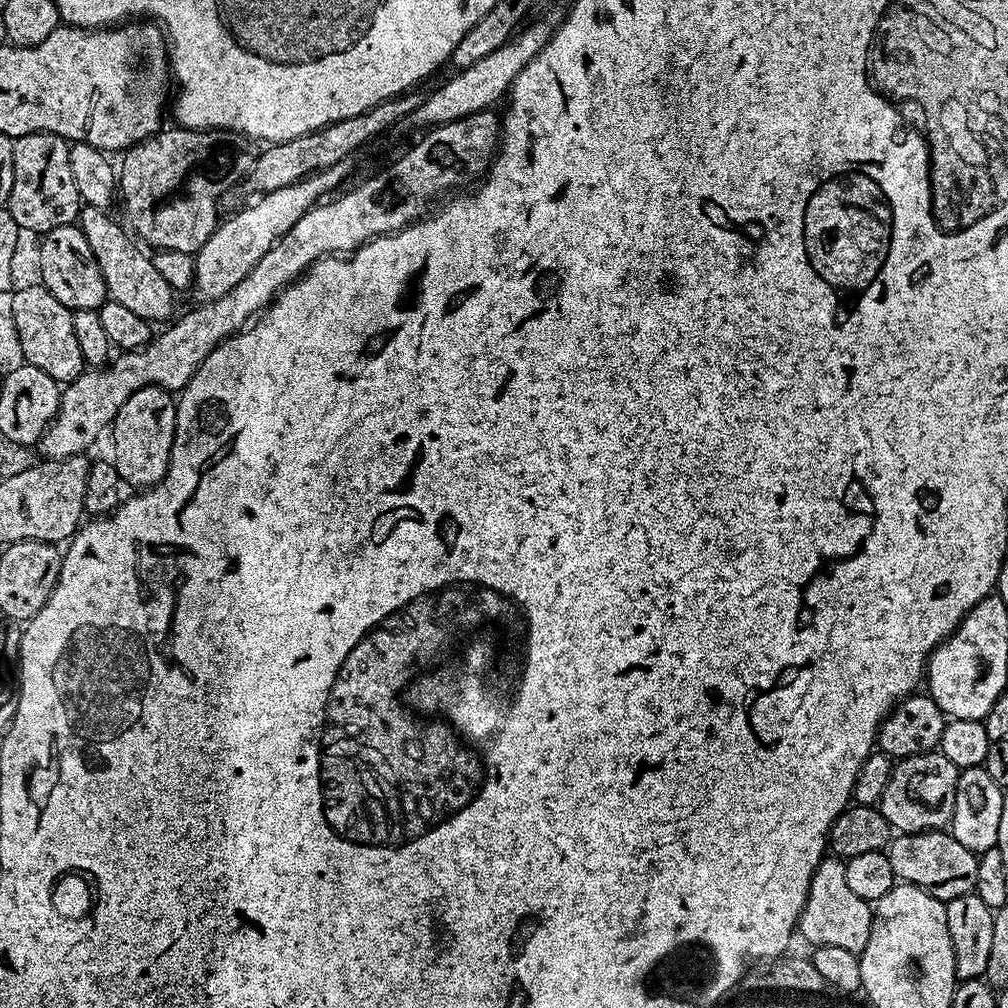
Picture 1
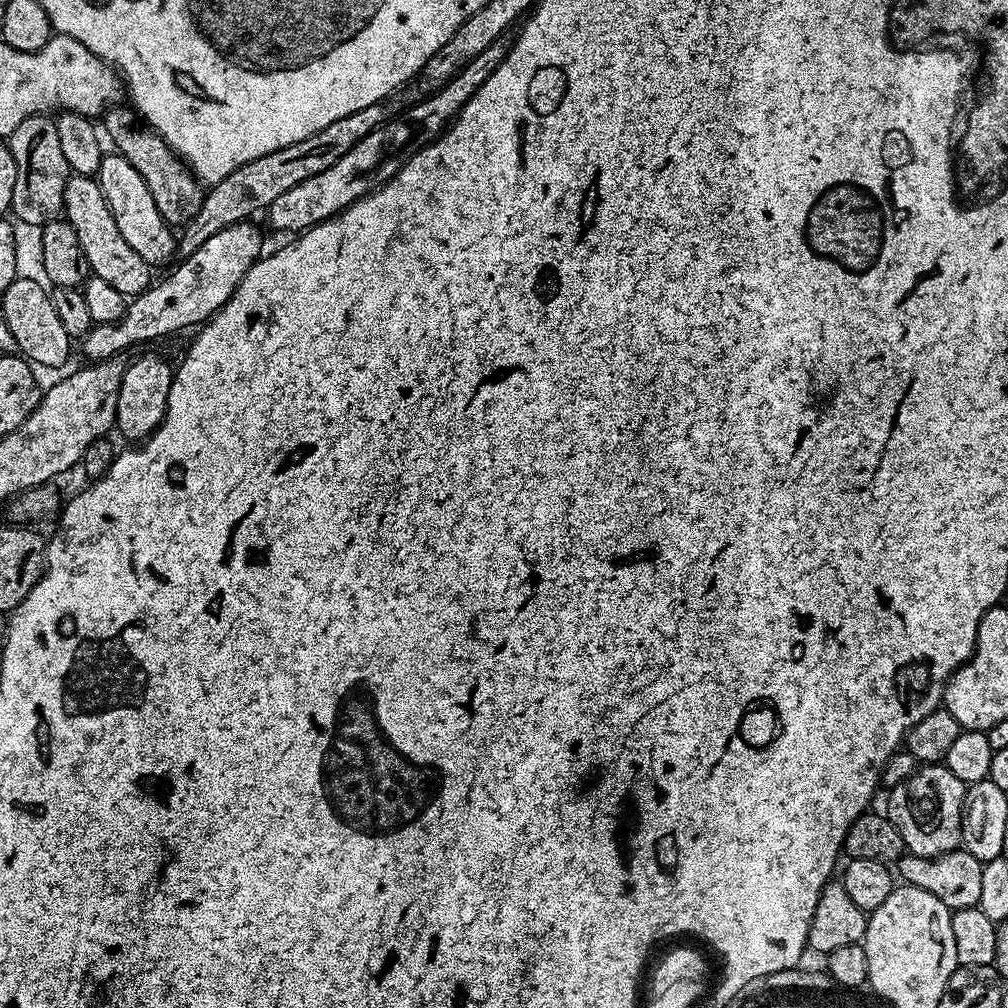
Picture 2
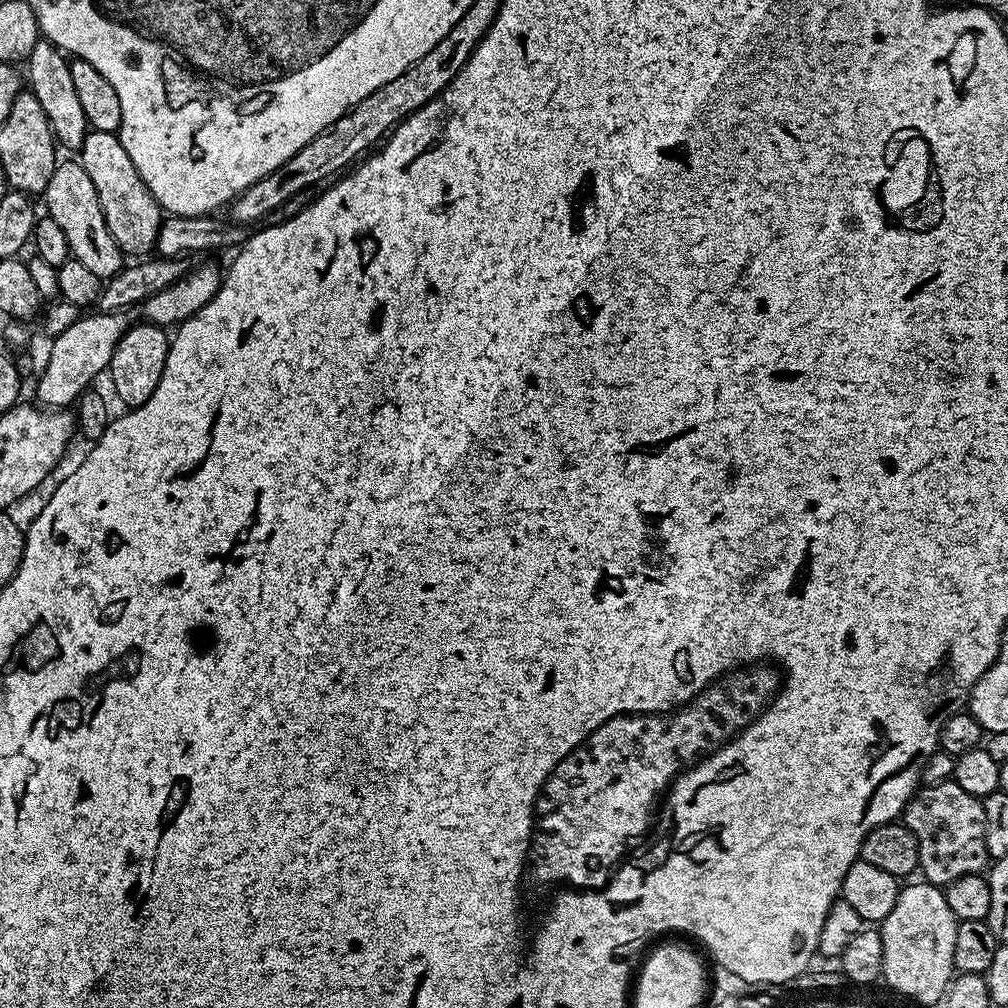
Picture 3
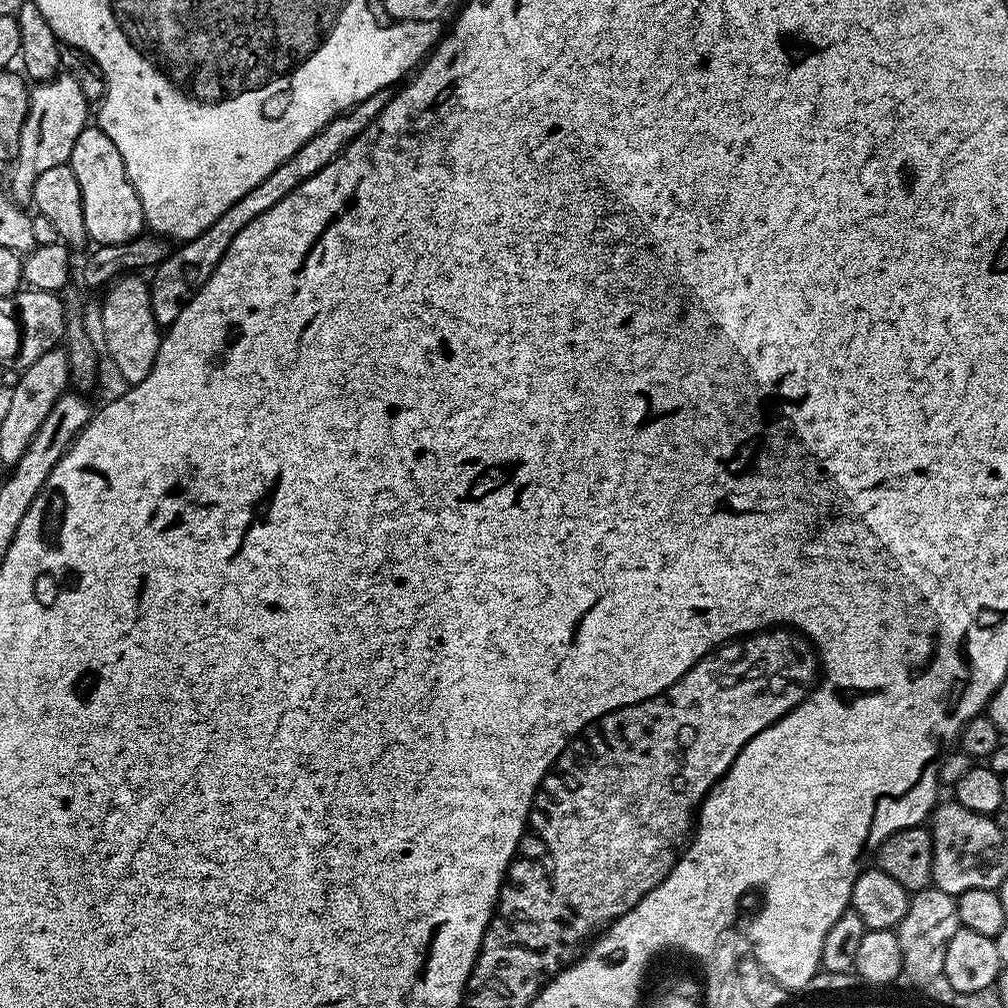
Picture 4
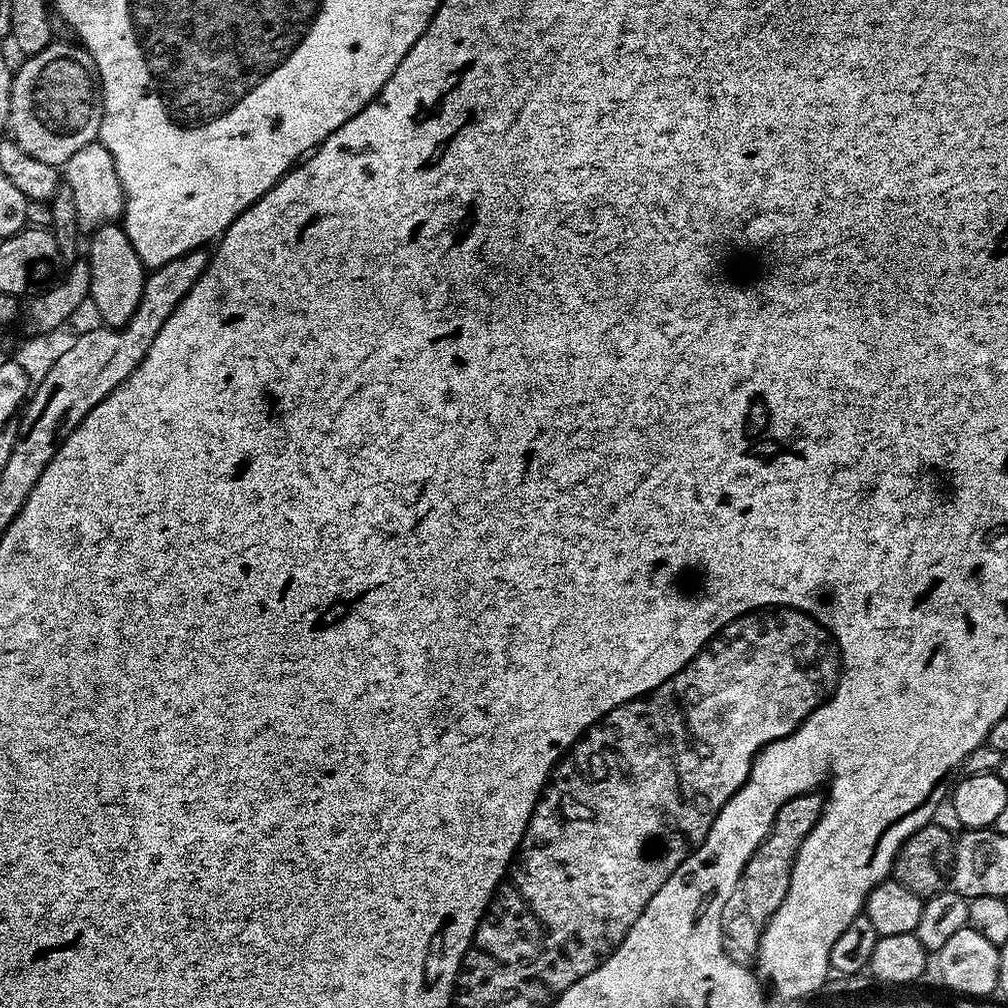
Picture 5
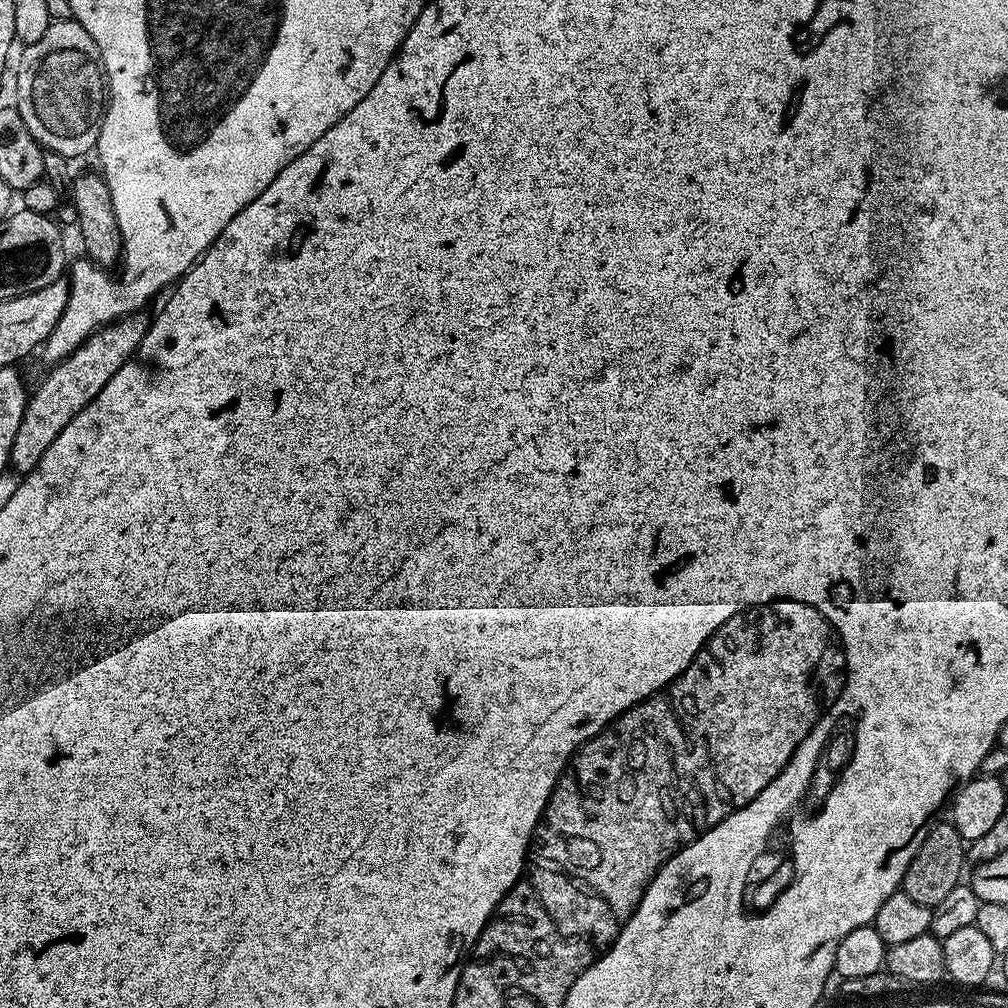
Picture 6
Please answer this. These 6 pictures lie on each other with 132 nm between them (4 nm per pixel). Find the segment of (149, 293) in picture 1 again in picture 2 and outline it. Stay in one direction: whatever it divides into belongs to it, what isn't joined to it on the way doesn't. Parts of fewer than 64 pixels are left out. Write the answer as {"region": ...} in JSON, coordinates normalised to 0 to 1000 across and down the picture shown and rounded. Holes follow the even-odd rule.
{"region":[[[68,174],[63,189],[63,209],[69,224],[77,232],[77,240],[81,240],[81,252],[85,252],[85,260],[90,273],[109,280],[113,288],[117,288],[125,296],[139,294],[152,281],[152,267],[129,244],[125,244],[125,236],[117,232],[117,220],[113,220],[113,212],[107,203],[107,197],[99,188],[98,178],[89,175]]]}

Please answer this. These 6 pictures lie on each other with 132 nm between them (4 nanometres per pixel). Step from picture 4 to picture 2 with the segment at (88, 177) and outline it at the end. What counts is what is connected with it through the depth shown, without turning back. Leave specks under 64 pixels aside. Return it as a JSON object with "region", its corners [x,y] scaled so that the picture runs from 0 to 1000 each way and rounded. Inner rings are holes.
{"region":[[[104,153],[99,162],[97,178],[99,188],[107,197],[107,203],[113,212],[113,220],[117,220],[117,232],[125,236],[125,244],[129,244],[129,248],[133,248],[137,256],[141,256],[149,264],[156,264],[155,262],[165,261],[171,253],[176,253],[176,235],[167,219],[161,216],[157,204],[153,204],[149,185],[145,185],[141,173],[137,173],[137,169],[133,169],[133,165],[129,165],[123,155]]]}

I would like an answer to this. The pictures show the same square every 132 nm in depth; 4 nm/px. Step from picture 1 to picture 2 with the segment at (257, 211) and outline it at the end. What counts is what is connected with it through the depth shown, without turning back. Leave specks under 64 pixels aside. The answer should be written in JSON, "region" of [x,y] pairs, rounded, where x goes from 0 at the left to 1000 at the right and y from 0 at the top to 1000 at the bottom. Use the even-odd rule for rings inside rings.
{"region":[[[239,220],[216,228],[192,252],[182,255],[179,263],[164,278],[156,277],[139,294],[127,298],[123,314],[112,321],[97,321],[82,335],[81,344],[91,359],[102,359],[118,354],[119,349],[182,325],[193,326],[210,316],[214,310],[232,292],[236,280],[260,253],[258,230],[250,220]]]}

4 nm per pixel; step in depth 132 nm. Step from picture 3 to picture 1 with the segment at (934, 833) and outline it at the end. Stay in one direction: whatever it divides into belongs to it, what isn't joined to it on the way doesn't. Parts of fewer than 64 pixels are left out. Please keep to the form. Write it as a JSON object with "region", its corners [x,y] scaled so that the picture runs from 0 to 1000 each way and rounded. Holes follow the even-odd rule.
{"region":[[[932,744],[889,754],[871,797],[872,804],[881,818],[893,827],[939,822],[946,808],[946,788],[951,771],[952,763]]]}

